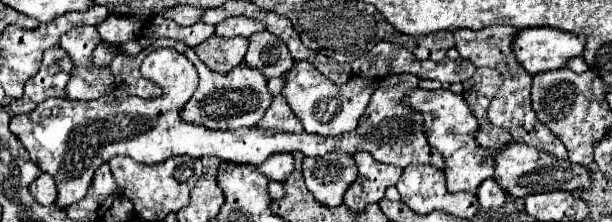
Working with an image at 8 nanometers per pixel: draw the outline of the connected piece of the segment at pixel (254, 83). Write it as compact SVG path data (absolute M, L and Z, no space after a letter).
M158 39L154 43L154 47L174 47L176 51L184 53L200 75L200 85L198 85L196 93L192 95L192 99L180 113L180 117L188 123L204 125L208 129L224 129L224 131L254 127L262 119L262 115L266 113L266 109L270 107L270 103L274 99L272 93L268 91L268 79L264 75L260 75L258 71L254 71L252 67L246 67L244 63L240 67L236 67L234 71L230 71L228 75L220 75L214 71L208 71L206 65L196 57L194 49L186 47L178 39Z

